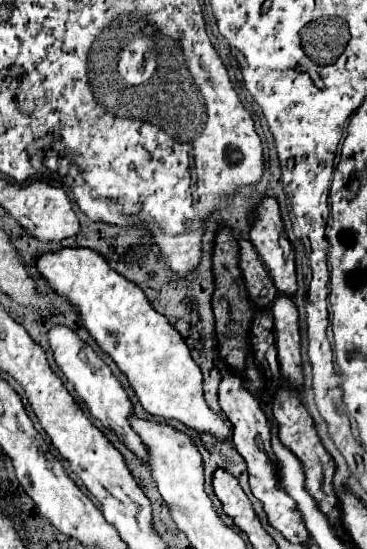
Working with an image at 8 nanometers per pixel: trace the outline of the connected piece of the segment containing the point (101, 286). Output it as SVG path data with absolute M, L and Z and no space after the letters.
M65 247L59 251L43 253L35 257L35 269L57 295L65 297L77 309L83 327L91 333L97 345L117 363L117 367L127 375L145 411L163 419L177 419L185 427L195 429L197 433L209 433L217 441L229 443L231 423L205 403L203 375L199 365L193 361L183 337L173 329L173 325L161 313L155 313L145 293L135 283L127 281L123 275L113 271L101 253L95 253L93 249L87 249L87 247Z

